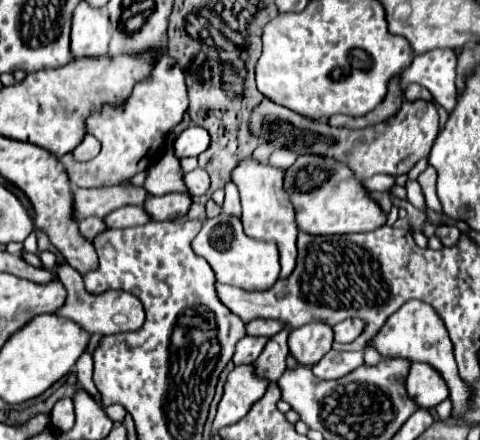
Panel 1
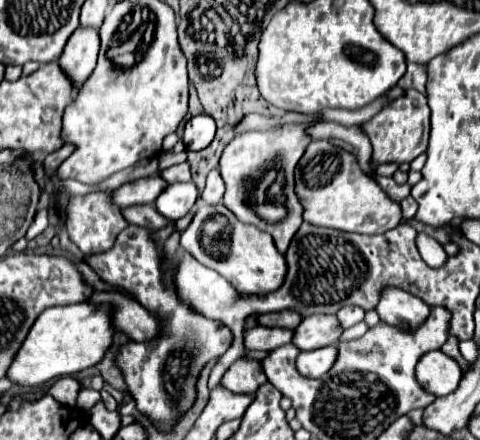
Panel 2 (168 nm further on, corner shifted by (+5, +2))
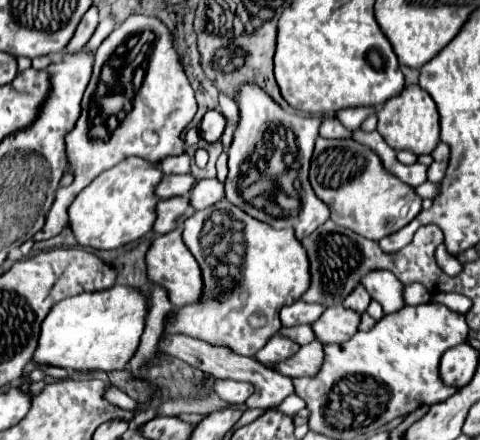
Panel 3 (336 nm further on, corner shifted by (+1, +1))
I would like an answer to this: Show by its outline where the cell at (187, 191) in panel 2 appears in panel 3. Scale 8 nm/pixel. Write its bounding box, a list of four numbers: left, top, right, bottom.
[188,179,224,211]

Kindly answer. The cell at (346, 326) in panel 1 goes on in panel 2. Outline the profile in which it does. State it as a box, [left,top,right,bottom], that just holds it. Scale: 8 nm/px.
[338,306,364,328]

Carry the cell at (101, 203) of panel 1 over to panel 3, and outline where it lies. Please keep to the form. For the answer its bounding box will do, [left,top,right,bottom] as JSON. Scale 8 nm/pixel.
[156,175,194,199]

